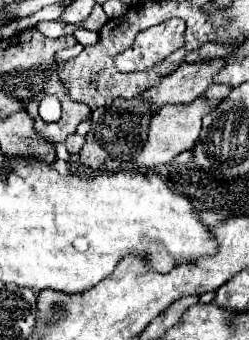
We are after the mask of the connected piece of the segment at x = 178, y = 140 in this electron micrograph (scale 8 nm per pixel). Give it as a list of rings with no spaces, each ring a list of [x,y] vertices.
[[[196,99],[188,105],[166,105],[162,107],[156,115],[152,115],[150,125],[148,125],[148,137],[146,143],[142,147],[142,153],[138,155],[138,165],[146,165],[146,167],[156,167],[156,165],[164,165],[168,161],[172,161],[176,155],[180,155],[182,151],[188,151],[194,147],[194,143],[198,141],[198,133],[200,133],[200,119],[210,113],[218,103],[216,101],[206,101],[206,99]]]

